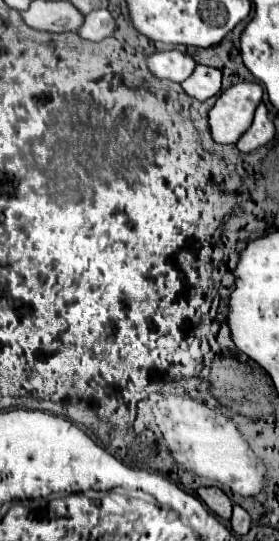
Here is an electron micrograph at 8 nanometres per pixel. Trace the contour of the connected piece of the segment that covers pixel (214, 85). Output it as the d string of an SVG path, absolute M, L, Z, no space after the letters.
M197 65L195 71L191 73L191 77L187 77L181 83L183 91L197 99L197 101L205 101L209 97L215 97L221 89L221 71L215 67L205 67L205 65Z

